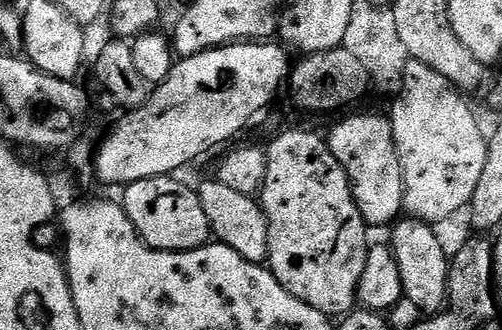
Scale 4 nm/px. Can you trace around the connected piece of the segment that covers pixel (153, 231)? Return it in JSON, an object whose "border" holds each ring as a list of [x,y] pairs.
{"border":[[[175,175],[146,178],[123,189],[122,203],[136,232],[159,252],[189,252],[209,243],[212,227],[202,210],[199,191],[187,188]]]}

